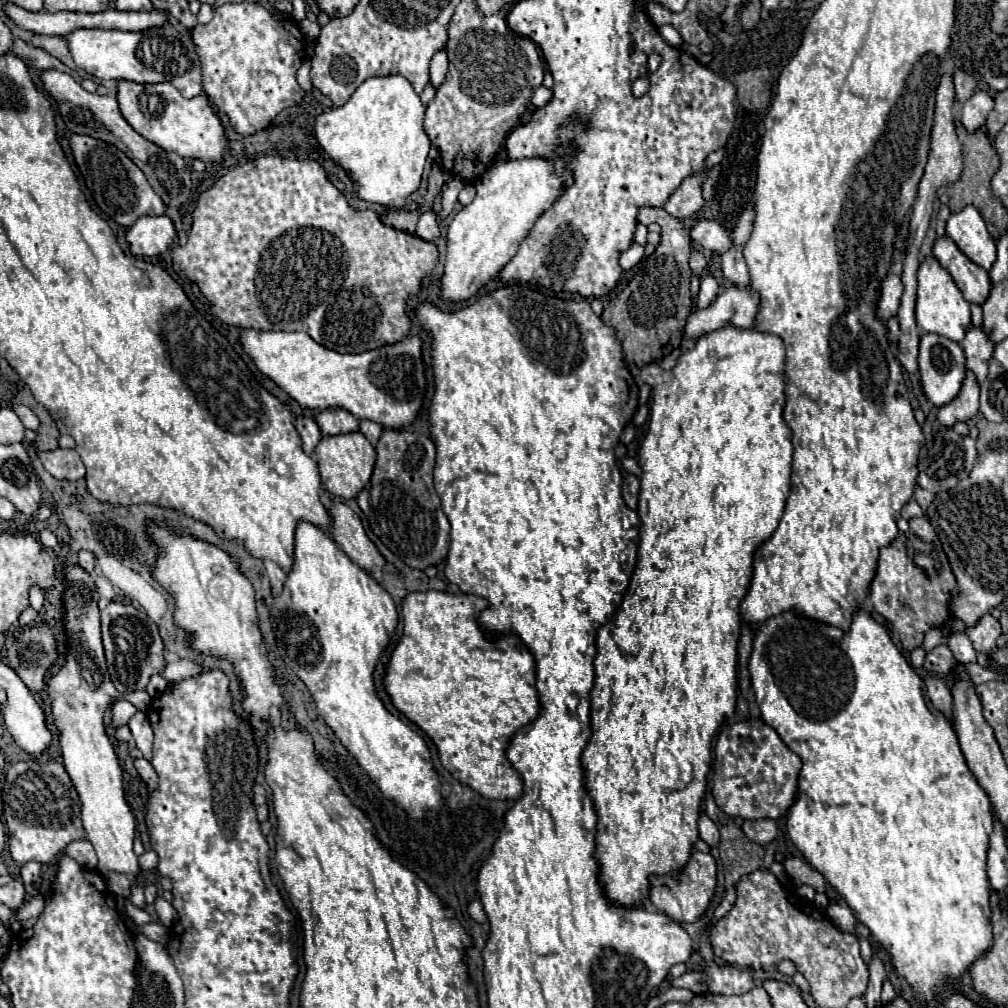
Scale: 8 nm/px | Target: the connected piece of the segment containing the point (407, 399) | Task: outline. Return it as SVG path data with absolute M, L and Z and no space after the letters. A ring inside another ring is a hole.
M241 330L241 346L257 370L283 388L301 408L343 408L355 418L373 420L385 428L401 428L415 420L423 404L427 382L417 336L361 354L339 354L323 348L305 332Z

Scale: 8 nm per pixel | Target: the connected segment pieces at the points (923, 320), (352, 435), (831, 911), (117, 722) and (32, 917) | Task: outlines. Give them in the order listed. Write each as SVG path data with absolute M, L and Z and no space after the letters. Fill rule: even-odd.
M933 256L925 258L917 272L915 316L917 316L917 324L919 324L919 328L923 328L923 332L933 332L933 334L945 336L953 342L961 342L971 324L969 302L963 298L961 290L955 286L951 274Z
M349 432L339 436L323 436L315 448L315 460L319 464L323 488L339 498L355 498L369 482L375 466L375 448L361 432Z
M841 902L841 904L831 904L831 906L827 908L827 916L829 916L831 922L833 922L835 926L839 926L839 930L843 930L843 932L853 932L855 926L859 924L857 918L855 918L855 914L853 914L853 910L851 910L849 906L845 906L843 902Z
M119 700L119 702L113 706L113 726L111 726L111 728L123 726L135 712L137 712L137 708L135 708L131 702Z
M39 894L39 896L35 896L31 902L23 904L23 906L17 910L17 918L21 920L23 928L29 928L29 924L35 924L35 922L37 922L37 918L39 918L39 914L43 912L45 904L47 904L47 898Z

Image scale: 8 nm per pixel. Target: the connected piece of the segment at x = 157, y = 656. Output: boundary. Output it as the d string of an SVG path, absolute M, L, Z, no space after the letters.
M109 602L101 610L101 630L109 676L121 694L143 690L153 674L165 670L165 646L161 642L159 628L143 610L137 610L131 604Z

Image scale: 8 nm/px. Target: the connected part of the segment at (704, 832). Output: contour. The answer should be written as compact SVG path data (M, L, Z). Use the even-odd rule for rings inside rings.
M701 812L697 824L699 824L699 836L701 836L701 840L707 842L709 846L717 846L719 844L719 830L713 824L713 820L705 812Z

